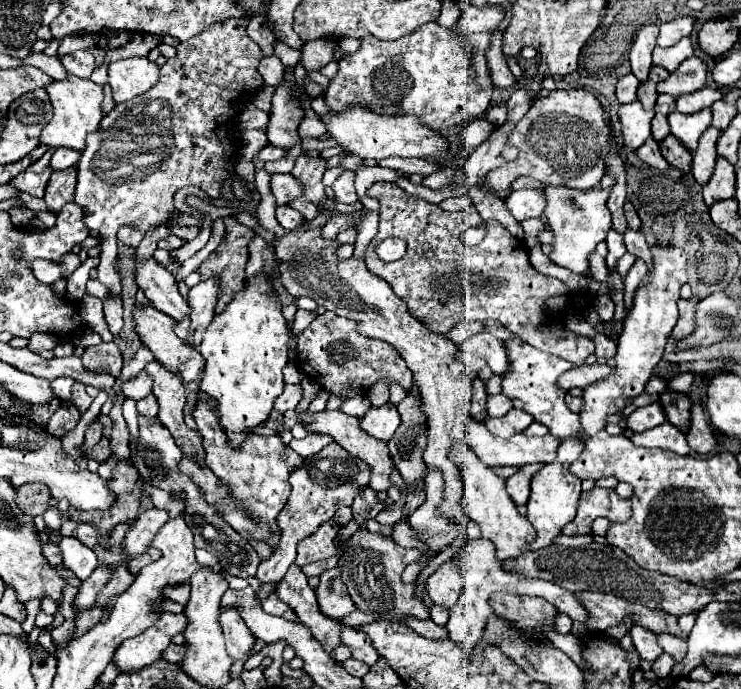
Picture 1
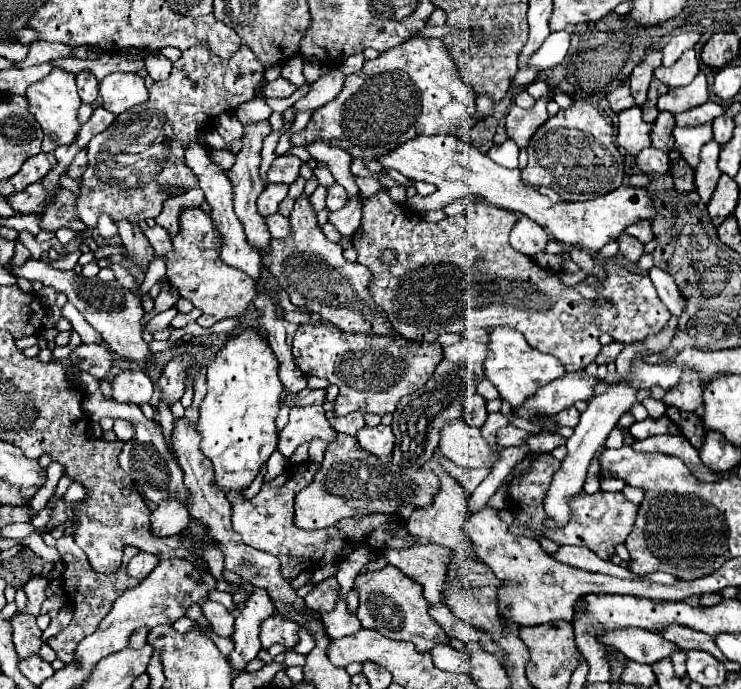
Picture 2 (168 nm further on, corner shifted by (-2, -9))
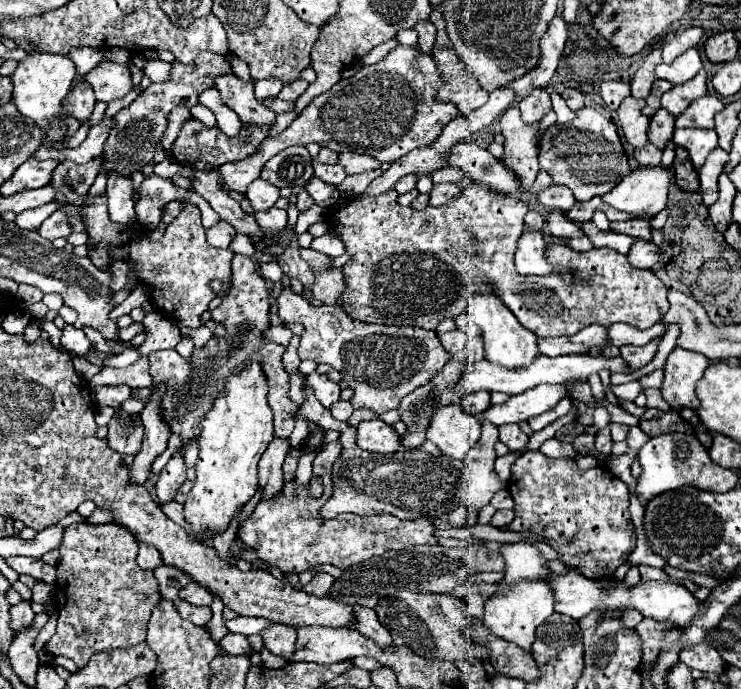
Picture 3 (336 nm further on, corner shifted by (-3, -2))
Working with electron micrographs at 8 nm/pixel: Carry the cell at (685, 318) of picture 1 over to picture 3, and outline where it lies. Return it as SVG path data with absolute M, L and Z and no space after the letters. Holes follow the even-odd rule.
M589 325L571 337L539 339L539 351L547 357L559 357L569 353L595 353L609 347L607 327Z

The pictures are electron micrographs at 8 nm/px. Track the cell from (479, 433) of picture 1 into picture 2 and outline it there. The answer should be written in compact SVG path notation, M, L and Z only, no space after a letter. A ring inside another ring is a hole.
M464 418L450 420L440 430L440 452L446 460L464 468L492 468L498 456L486 444L480 428L470 426Z

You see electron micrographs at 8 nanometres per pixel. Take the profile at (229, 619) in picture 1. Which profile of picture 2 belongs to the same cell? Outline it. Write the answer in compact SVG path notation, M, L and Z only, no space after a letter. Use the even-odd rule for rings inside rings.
M204 600L202 604L202 614L210 620L212 630L224 638L230 638L234 634L234 614L228 612L222 604L212 602L212 600Z

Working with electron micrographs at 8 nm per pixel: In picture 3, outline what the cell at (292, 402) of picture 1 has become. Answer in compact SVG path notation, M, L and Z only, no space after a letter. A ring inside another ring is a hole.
M311 373L307 375L307 385L313 389L315 397L321 401L321 405L325 405L327 409L339 399L339 385L333 383L327 375L319 375L319 373Z

